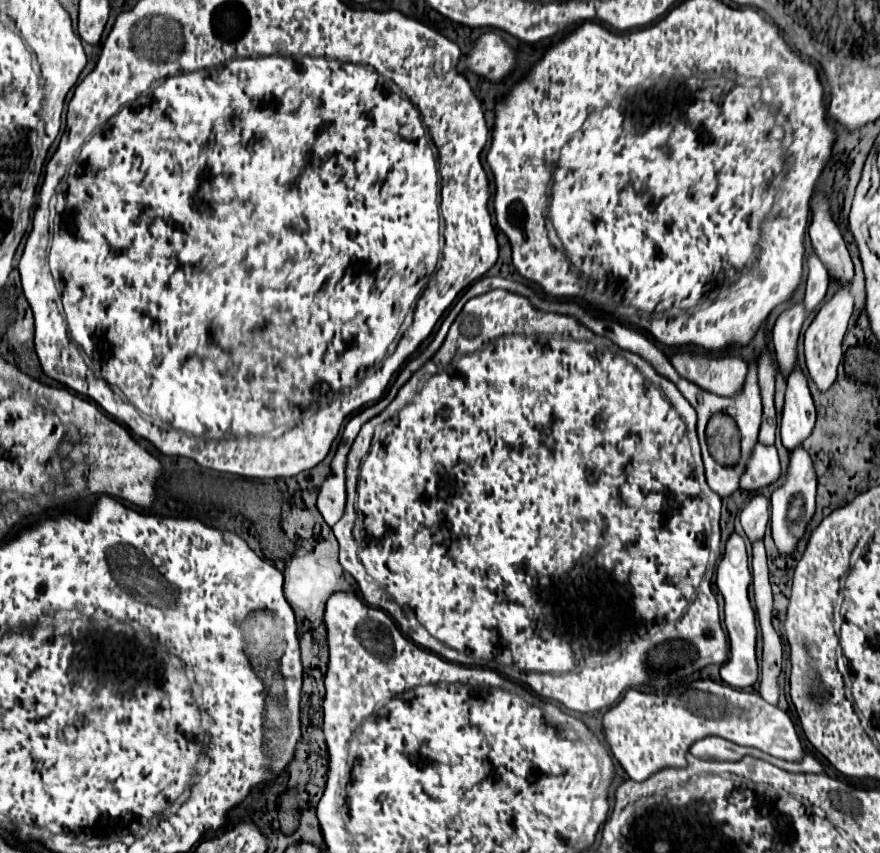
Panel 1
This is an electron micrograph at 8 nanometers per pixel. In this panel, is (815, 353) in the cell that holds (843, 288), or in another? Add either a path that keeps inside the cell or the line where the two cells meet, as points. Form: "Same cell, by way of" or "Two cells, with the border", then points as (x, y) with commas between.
Same cell, by way of (810, 338), (813, 353)

